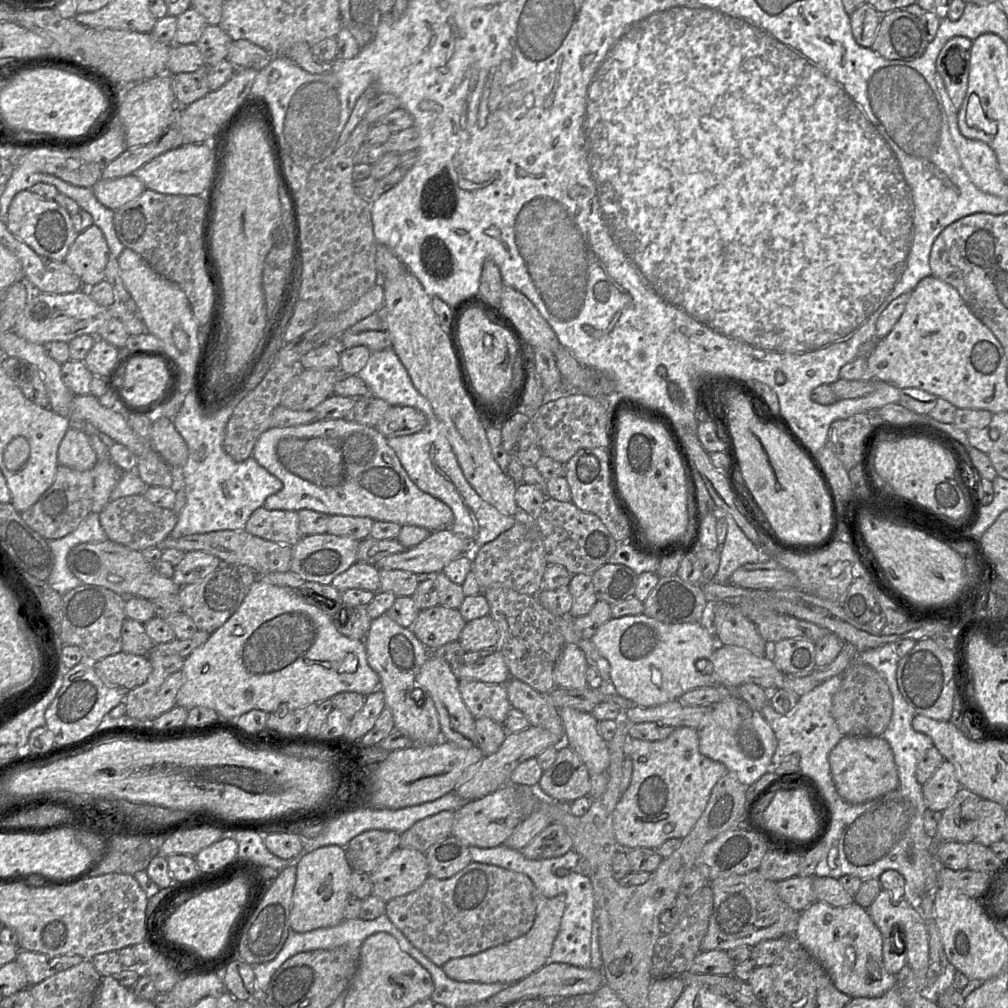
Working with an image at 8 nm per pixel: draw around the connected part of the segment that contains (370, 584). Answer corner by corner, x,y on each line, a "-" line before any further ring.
357,562
336,576
331,585
339,591
361,589
377,593
380,590
380,570
377,566

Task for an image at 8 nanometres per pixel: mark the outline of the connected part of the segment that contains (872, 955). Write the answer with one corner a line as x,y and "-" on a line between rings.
815,901
799,913
794,938
824,967
835,987
852,998
875,998
884,995
898,984
898,977
889,973
883,964
883,937
871,919
867,909
857,903
835,907

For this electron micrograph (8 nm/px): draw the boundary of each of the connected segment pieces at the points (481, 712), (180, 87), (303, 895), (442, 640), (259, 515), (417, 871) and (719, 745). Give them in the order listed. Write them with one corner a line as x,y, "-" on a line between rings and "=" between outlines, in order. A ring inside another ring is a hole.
459,678
458,687
463,702
475,719
490,718
503,725
512,708
505,685
=
207,66
195,72
172,75
172,78
177,107
186,107
210,91
=
329,845
315,849
303,856
296,864
296,868
296,882
289,916
290,929
298,933
305,933
319,928
334,927
342,922
345,919
346,901
350,897
350,876
353,872
344,847
=
437,605
420,611
411,629
430,651
458,641
466,623
458,609
=
256,509
248,519
245,532
262,539
295,546
303,537
296,511
=
399,847
370,874
372,895
389,902
414,892
429,876
425,853
=
737,695
714,704
711,722
697,730
700,752
723,763
729,773
734,773
742,784
750,786
770,771
772,757
777,748
775,733
762,713

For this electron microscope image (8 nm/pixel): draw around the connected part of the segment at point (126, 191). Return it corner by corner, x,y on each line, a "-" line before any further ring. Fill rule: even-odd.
130,174
115,179
100,179
91,189
100,203
115,211
137,198
146,188
139,178

